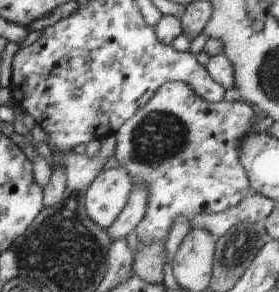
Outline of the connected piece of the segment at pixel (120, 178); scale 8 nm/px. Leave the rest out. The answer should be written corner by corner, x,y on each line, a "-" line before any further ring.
123,168
101,170
85,193
88,217
108,229
127,204
133,180

